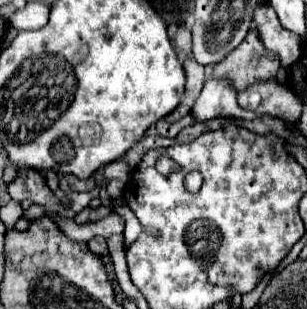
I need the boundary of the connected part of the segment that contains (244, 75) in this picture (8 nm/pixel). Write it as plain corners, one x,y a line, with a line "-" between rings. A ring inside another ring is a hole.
250,29
248,37
228,57
224,57
224,61
214,67
212,77
230,79
234,83
234,89
240,93
246,91
248,85
254,83
254,79
270,79
272,69
278,67
280,65
276,61
276,55
272,55
270,59
270,53
262,47
260,39

